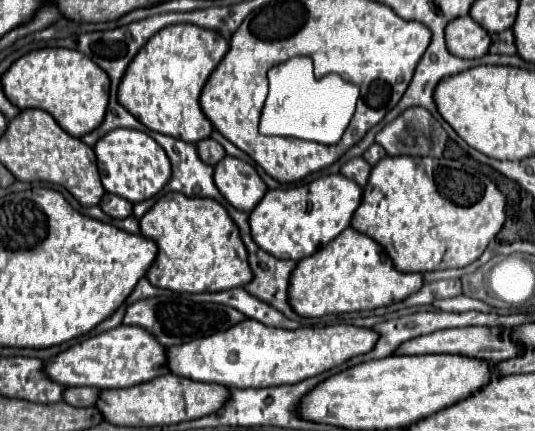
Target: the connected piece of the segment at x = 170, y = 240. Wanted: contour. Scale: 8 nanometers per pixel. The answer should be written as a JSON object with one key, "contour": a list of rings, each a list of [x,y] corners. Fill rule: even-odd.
{"contour":[[[167,192],[139,220],[141,234],[155,240],[159,252],[145,278],[173,292],[219,292],[205,288],[231,290],[249,284],[253,272],[247,262],[247,250],[239,238],[239,228],[227,210],[213,198],[187,198],[185,194]]]}

